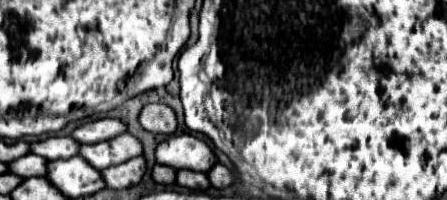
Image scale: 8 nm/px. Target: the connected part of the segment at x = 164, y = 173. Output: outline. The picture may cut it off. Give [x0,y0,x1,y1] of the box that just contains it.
[153,164,177,184]

